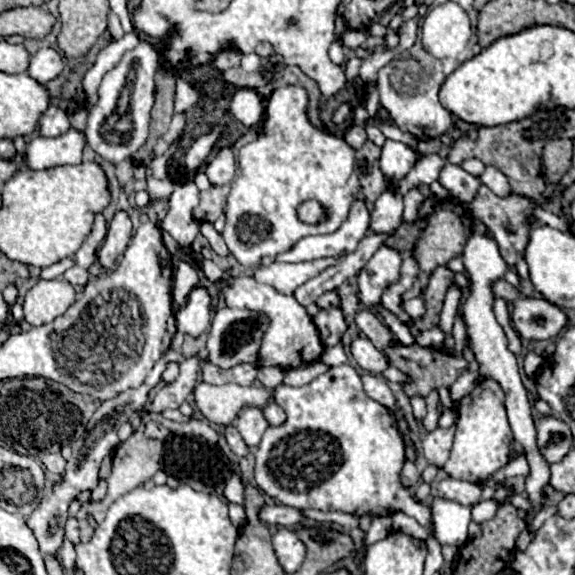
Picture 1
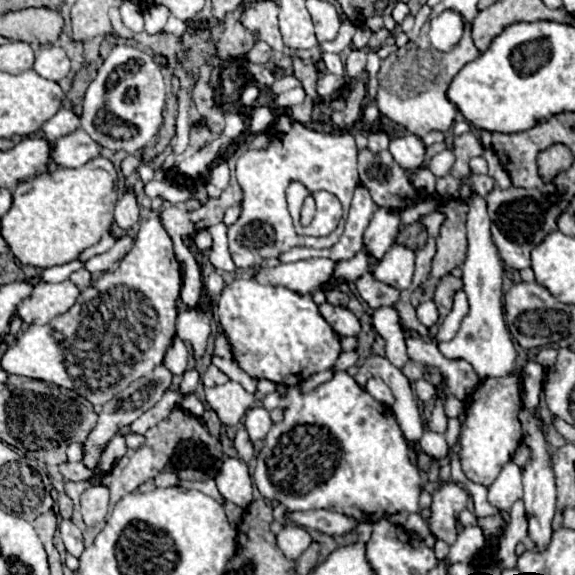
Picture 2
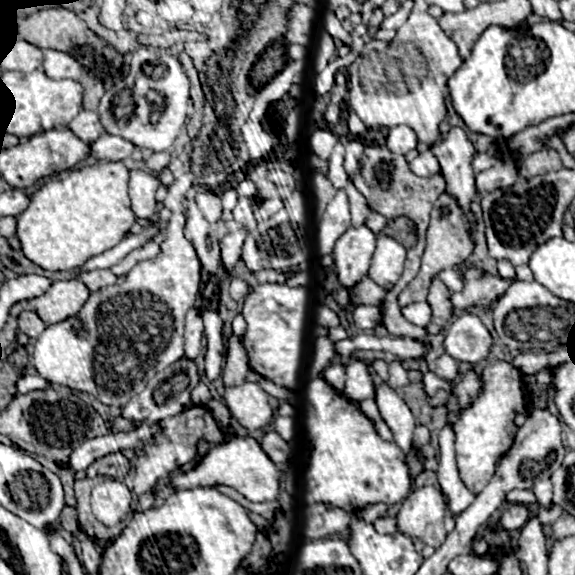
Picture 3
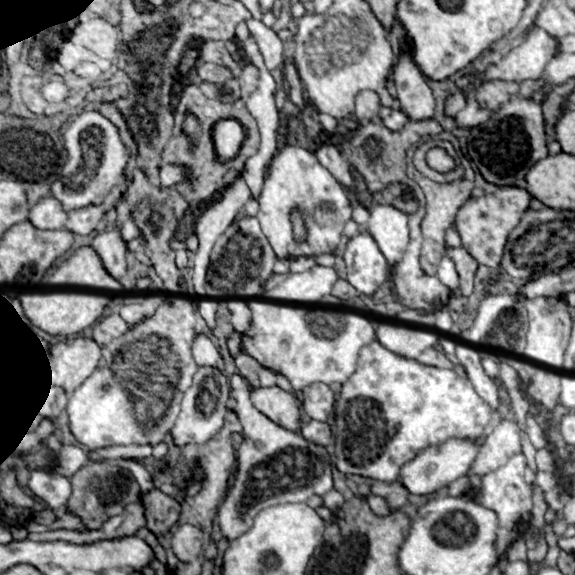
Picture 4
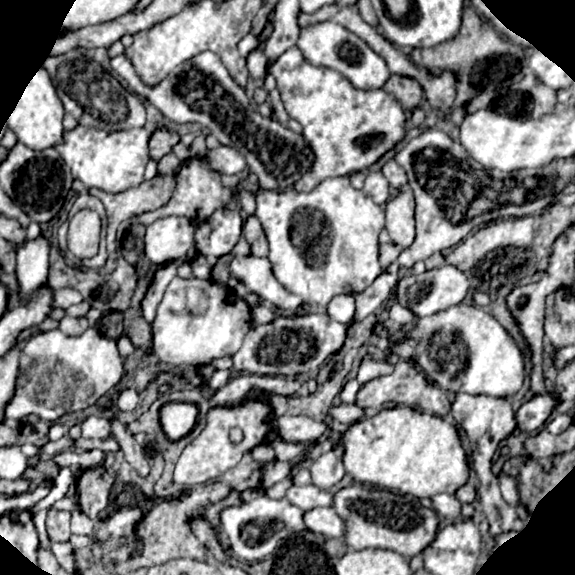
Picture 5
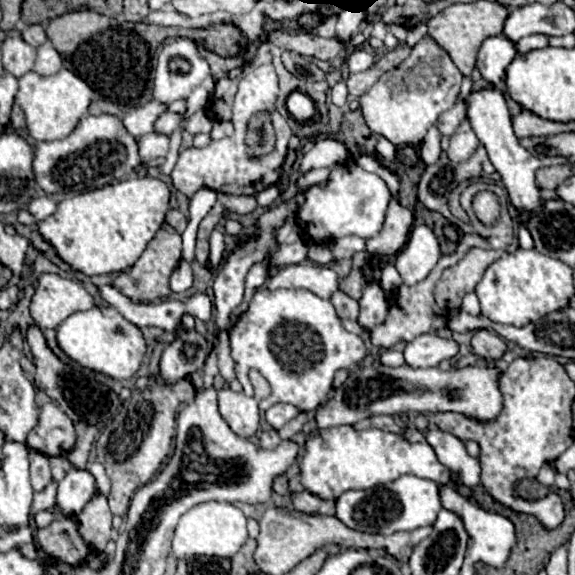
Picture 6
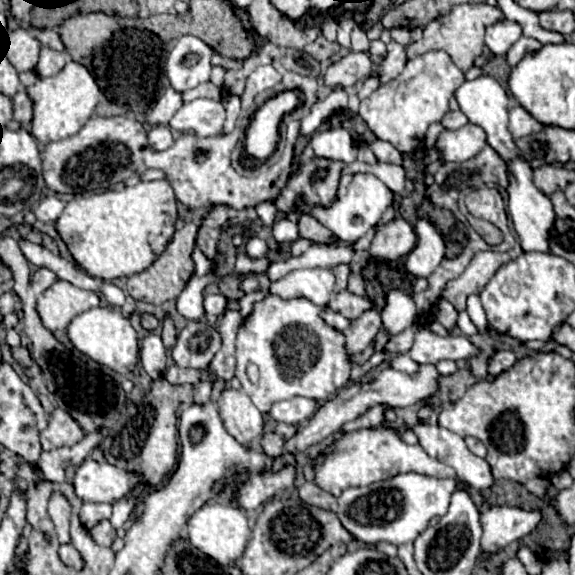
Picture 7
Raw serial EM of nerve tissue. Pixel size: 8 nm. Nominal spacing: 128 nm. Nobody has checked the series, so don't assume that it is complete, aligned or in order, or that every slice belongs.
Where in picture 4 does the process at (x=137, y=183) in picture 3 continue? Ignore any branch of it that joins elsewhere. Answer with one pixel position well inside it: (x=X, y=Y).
(x=110, y=244)

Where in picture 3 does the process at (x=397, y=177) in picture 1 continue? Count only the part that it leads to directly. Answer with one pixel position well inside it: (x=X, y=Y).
(x=403, y=139)

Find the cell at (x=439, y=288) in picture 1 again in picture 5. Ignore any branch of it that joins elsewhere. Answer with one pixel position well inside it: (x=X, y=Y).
(x=161, y=141)

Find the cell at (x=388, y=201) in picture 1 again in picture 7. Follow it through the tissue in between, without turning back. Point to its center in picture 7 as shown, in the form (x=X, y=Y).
(x=362, y=333)

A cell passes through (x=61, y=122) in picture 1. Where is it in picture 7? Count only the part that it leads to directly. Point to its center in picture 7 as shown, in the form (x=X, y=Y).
(x=170, y=104)

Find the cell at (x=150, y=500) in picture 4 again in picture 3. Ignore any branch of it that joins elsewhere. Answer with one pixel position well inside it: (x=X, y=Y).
(x=114, y=464)

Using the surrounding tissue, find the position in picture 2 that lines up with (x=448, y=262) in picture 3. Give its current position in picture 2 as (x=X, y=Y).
(x=463, y=264)

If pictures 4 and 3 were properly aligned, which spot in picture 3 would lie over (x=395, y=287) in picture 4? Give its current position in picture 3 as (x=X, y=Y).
(x=374, y=307)

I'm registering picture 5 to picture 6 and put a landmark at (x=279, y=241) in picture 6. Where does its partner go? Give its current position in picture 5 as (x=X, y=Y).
(x=267, y=330)

